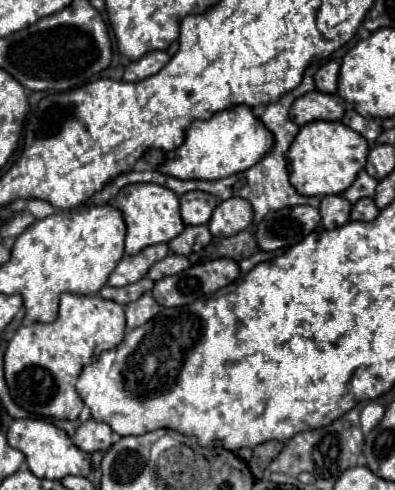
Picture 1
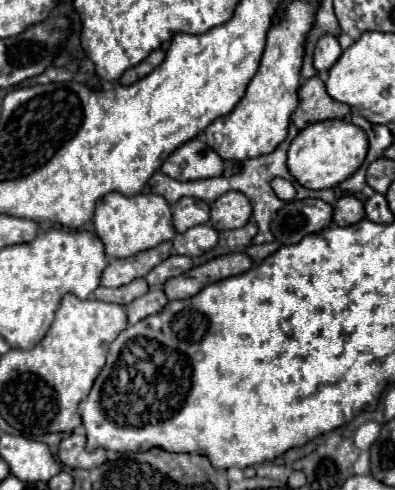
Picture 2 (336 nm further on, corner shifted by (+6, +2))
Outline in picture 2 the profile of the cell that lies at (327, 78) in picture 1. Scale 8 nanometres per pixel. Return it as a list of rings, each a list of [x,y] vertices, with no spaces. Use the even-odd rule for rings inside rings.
[[[326,33],[326,35],[322,35],[322,37],[316,41],[314,67],[316,67],[318,71],[328,71],[328,69],[338,61],[340,55],[342,55],[342,49],[340,49],[338,37]]]

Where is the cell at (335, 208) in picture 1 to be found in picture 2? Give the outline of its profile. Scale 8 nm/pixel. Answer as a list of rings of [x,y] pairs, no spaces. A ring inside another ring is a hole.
[[[344,195],[334,205],[334,223],[340,227],[354,225],[354,223],[362,221],[364,217],[366,217],[364,203],[360,199],[356,199],[354,195]]]

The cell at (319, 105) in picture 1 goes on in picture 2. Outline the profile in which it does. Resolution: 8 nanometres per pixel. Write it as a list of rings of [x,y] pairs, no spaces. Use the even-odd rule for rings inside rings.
[[[316,75],[300,87],[300,105],[292,115],[292,121],[298,129],[304,129],[310,123],[326,121],[326,119],[344,119],[350,115],[350,107],[334,101],[324,87],[324,81]]]

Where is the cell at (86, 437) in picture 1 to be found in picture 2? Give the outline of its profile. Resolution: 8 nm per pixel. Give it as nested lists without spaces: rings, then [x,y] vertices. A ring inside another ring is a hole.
[[[72,433],[68,437],[64,437],[60,441],[58,447],[58,459],[66,465],[66,467],[74,467],[74,469],[96,469],[100,467],[100,463],[104,463],[106,459],[106,451],[104,449],[96,449],[96,451],[86,451],[86,437]]]

